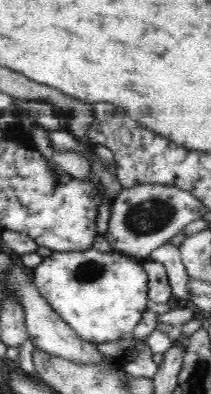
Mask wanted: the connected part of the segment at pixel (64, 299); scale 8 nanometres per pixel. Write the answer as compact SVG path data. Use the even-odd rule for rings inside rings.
M94 248L67 252L52 251L51 255L43 258L41 263L36 268L32 269L32 271L34 274L33 284L37 287L37 291L41 294L41 297L44 297L44 300L52 306L52 308L54 308L54 311L86 341L91 341L98 344L120 339L123 335L130 335L136 325L140 323L140 320L143 319L143 313L151 307L148 298L148 276L144 271L142 261L131 258L127 254L123 254L120 251L102 252Z

